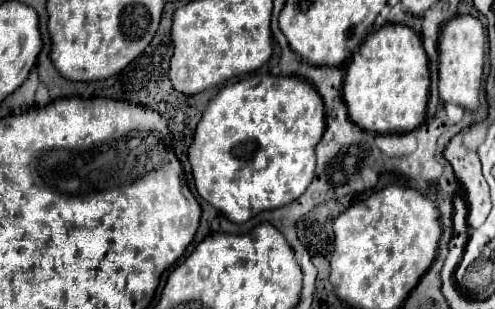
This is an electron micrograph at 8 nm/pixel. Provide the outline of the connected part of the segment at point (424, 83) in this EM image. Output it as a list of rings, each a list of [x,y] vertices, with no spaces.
[[[384,25],[364,39],[346,67],[342,95],[350,119],[372,133],[408,133],[426,119],[430,71],[428,55],[412,27]]]

